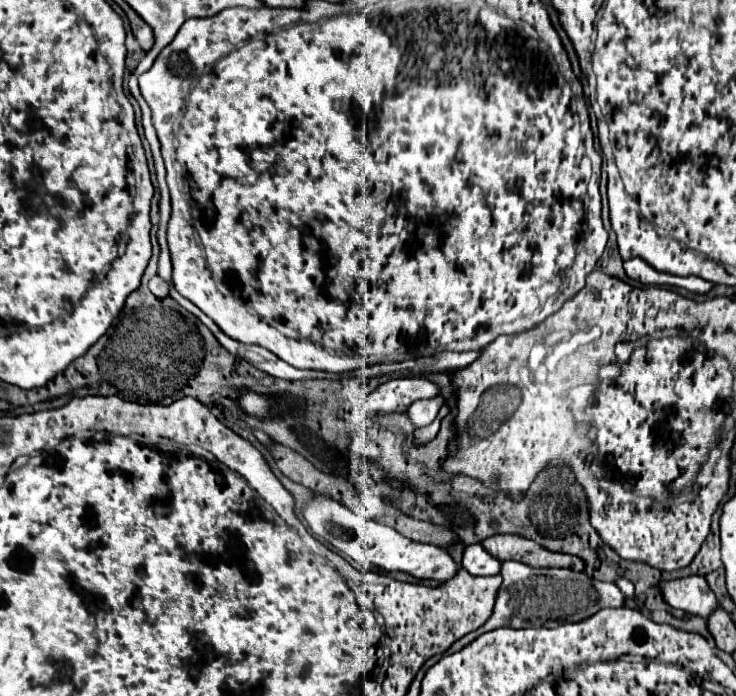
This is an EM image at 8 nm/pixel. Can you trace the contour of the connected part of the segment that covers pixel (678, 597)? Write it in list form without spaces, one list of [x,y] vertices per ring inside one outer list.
[[[689,575],[673,581],[659,581],[657,587],[667,605],[691,615],[709,617],[709,613],[713,613],[713,609],[719,607],[715,595],[711,593],[707,581],[701,575]]]

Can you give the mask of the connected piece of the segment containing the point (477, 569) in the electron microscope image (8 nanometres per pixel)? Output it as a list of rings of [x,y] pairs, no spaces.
[[[481,543],[465,547],[461,563],[471,575],[497,575],[501,571],[501,561],[489,555]]]

